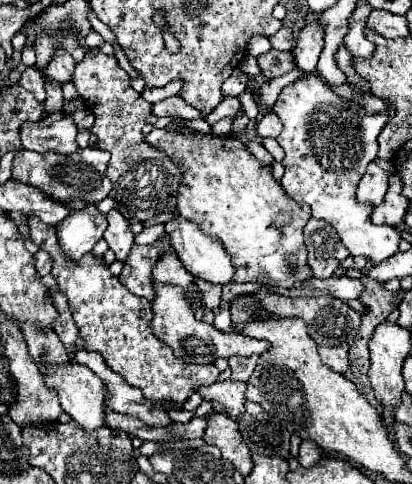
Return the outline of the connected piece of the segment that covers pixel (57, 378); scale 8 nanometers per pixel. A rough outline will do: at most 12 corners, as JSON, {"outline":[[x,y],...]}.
{"outline":[[73,361],[43,381],[85,431],[105,425],[105,385]]}

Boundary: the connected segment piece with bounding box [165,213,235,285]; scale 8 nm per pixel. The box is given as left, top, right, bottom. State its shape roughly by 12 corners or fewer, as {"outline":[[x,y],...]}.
{"outline":[[193,221],[165,223],[183,265],[209,283],[231,283],[221,241]]}

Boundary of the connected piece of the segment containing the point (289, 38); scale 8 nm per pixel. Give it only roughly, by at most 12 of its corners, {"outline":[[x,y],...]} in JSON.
{"outline":[[281,27],[269,41],[279,51],[291,51],[295,39],[289,27]]}

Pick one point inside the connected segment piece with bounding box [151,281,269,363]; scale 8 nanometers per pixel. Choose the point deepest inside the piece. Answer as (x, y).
(173, 322)

